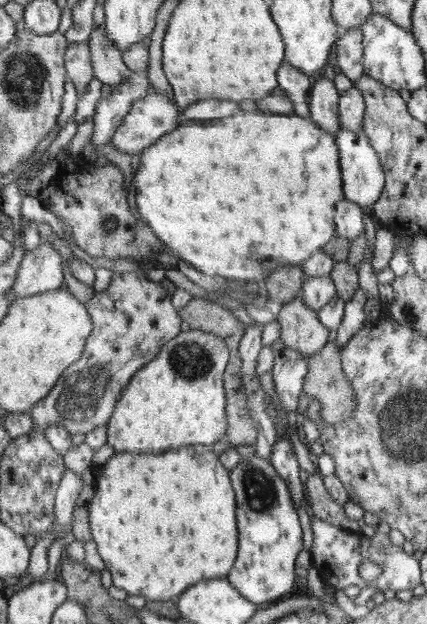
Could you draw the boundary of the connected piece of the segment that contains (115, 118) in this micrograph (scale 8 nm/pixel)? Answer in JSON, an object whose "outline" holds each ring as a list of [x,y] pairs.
{"outline":[[[132,72],[132,78],[121,87],[113,87],[111,96],[97,102],[94,121],[94,132],[91,144],[103,148],[112,142],[119,126],[131,111],[137,99],[143,99],[149,94],[151,84],[147,75]]]}

